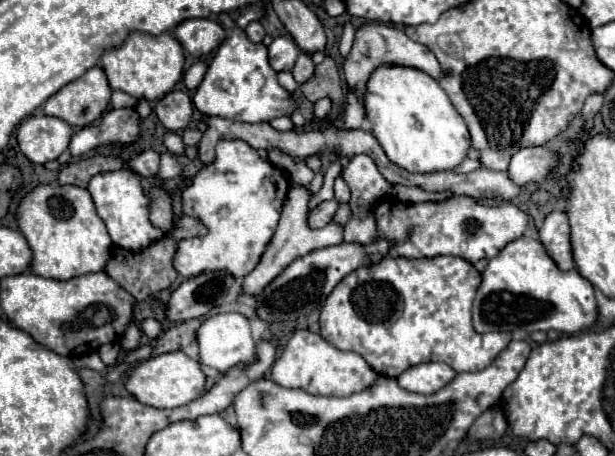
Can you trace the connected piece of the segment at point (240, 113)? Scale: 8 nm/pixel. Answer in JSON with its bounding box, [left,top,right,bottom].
[193,27,297,123]

